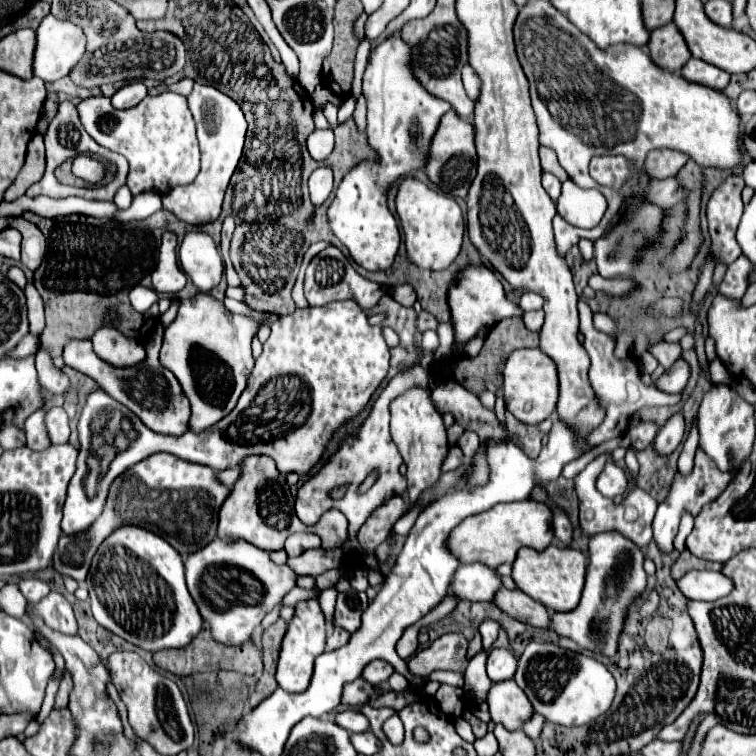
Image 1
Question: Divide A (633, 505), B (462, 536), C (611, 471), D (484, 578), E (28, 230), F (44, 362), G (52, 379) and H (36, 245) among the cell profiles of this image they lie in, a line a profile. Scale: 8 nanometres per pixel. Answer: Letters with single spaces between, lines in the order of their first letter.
A
B
C
D
E H
F G

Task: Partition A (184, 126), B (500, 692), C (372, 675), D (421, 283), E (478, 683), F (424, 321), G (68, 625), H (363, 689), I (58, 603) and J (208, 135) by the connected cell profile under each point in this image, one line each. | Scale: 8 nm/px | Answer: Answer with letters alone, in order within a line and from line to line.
A
B
C
D
E
F
G I
H
J

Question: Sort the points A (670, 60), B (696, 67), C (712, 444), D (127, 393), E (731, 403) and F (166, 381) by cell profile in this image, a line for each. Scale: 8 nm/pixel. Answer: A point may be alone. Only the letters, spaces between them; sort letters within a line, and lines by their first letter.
A
B
C E
D F

